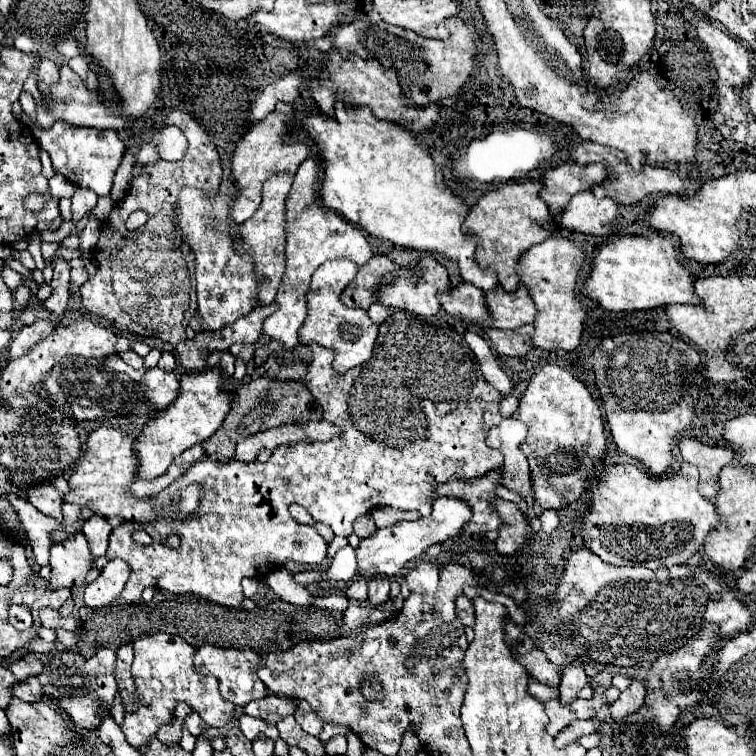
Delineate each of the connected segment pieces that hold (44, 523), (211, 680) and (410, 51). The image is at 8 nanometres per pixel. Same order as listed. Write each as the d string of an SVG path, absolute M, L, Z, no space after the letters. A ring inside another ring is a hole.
M9 493L7 501L15 509L19 521L23 525L23 531L27 533L27 537L31 541L33 553L37 557L37 563L39 565L47 565L47 561L49 561L49 547L53 545L53 541L49 539L49 533L53 529L59 529L61 523L53 521L53 517L41 513L37 507L29 505L29 501L23 501L15 493Z
M155 633L147 635L133 643L135 661L133 661L133 679L137 687L139 709L135 713L127 713L121 725L127 735L129 745L133 745L139 753L145 751L151 737L155 737L159 725L169 723L175 715L175 707L179 701L187 703L191 711L197 711L205 725L209 727L227 727L235 721L235 705L225 701L219 693L219 681L213 675L201 675L193 669L193 653L195 647L189 645L183 637Z
M456 16L450 17L445 23L449 38L439 40L425 39L413 31L389 25L385 21L353 21L343 25L337 37L333 37L333 47L337 47L343 55L357 53L359 57L373 57L381 61L381 65L393 67L399 75L403 75L403 93L411 99L411 103L427 105L455 95L473 73L475 40L469 26Z

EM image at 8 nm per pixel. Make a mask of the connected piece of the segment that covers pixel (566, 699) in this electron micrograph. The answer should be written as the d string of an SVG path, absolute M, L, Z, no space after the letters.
M571 663L565 667L563 675L561 675L561 683L559 683L559 701L561 705L567 705L571 701L575 701L579 697L579 691L587 685L587 675L581 663Z

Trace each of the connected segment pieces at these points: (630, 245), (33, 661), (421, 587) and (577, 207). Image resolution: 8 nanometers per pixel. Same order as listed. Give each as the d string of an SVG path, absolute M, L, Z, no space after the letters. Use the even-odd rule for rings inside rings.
M661 235L619 237L605 241L593 255L593 263L581 285L581 293L599 303L605 311L655 309L673 303L699 305L699 297L693 293L693 277L677 261L675 243Z
M27 653L27 655L23 655L17 663L11 663L7 669L9 669L11 673L15 673L15 677L17 677L19 681L25 681L27 677L41 673L41 661L39 661L33 653Z
M421 561L407 571L405 581L413 593L429 595L429 593L435 593L439 571L441 571L441 565L431 561Z
M585 191L573 195L555 221L561 229L585 235L601 235L603 225L611 223L617 217L617 211L619 205L613 199L595 199L591 191Z

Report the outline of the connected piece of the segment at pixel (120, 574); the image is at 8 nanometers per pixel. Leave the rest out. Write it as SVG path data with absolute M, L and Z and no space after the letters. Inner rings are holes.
M111 559L97 581L87 583L85 591L83 591L83 601L89 607L103 607L113 603L115 597L121 595L123 585L129 579L130 569L129 565L121 559Z

